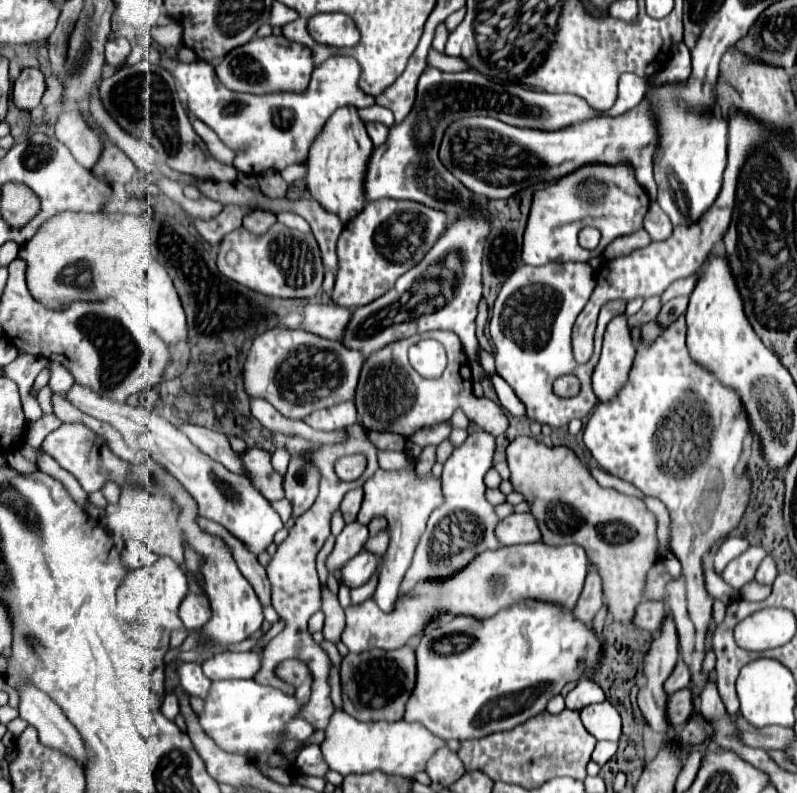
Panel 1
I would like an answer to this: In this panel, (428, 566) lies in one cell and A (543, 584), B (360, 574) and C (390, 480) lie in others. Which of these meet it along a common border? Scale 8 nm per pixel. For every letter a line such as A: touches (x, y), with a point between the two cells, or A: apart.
A: touches (451, 575)
B: apart
C: touches (419, 538)

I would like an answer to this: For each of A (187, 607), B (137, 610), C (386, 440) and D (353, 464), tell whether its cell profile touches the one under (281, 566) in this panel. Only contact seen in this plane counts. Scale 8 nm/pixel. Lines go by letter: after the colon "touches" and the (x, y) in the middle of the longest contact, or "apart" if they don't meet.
A: apart
B: apart
C: touches (371, 441)
D: touches (345, 455)

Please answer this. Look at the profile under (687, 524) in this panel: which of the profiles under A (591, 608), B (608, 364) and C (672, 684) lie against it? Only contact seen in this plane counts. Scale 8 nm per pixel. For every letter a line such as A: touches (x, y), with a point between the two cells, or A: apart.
A: apart
B: touches (626, 382)
C: touches (689, 670)

